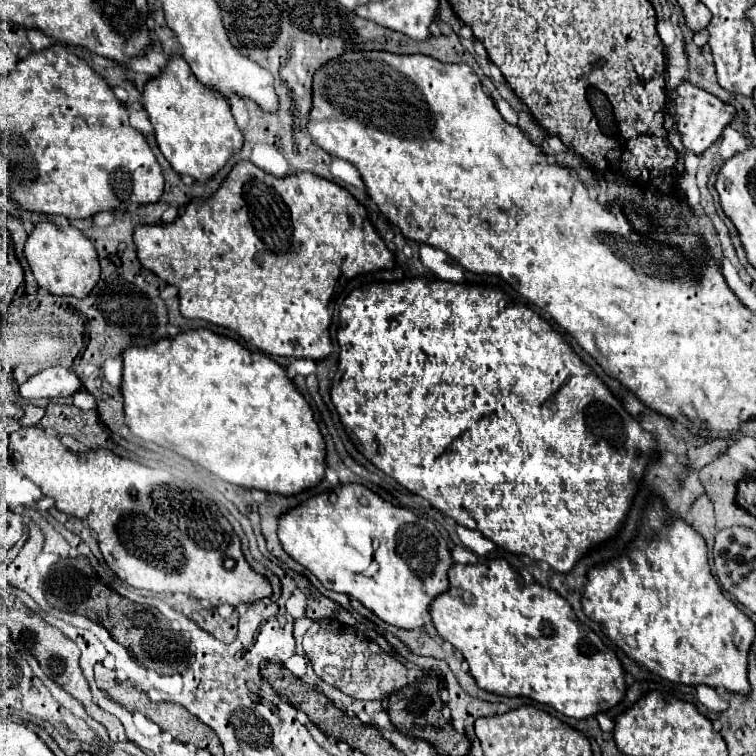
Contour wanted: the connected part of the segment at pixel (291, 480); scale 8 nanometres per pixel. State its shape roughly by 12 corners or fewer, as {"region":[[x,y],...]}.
{"region":[[231,337],[125,349],[125,425],[219,479],[319,485],[285,369]]}

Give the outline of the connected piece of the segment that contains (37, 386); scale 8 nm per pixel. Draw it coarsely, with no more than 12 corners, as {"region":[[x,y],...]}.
{"region":[[49,367],[19,385],[23,399],[71,397],[79,377]]}

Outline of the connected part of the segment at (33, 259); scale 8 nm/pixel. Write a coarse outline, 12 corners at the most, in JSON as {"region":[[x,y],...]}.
{"region":[[41,221],[23,255],[51,295],[87,297],[99,279],[91,241]]}

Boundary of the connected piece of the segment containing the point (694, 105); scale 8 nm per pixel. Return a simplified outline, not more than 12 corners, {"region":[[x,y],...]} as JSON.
{"region":[[687,81],[677,87],[677,129],[701,155],[735,109]]}

